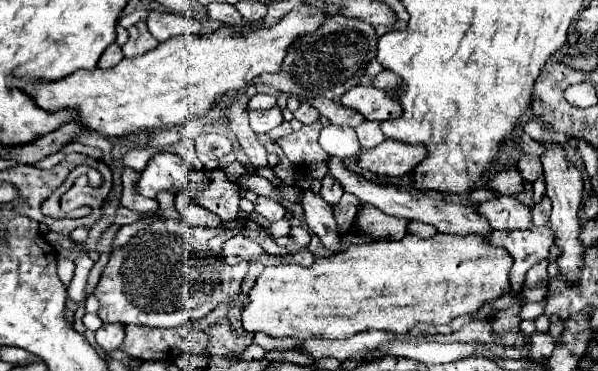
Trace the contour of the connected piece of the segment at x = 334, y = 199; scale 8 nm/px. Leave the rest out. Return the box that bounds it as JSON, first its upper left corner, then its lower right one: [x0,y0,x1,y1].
[320,175,343,205]

